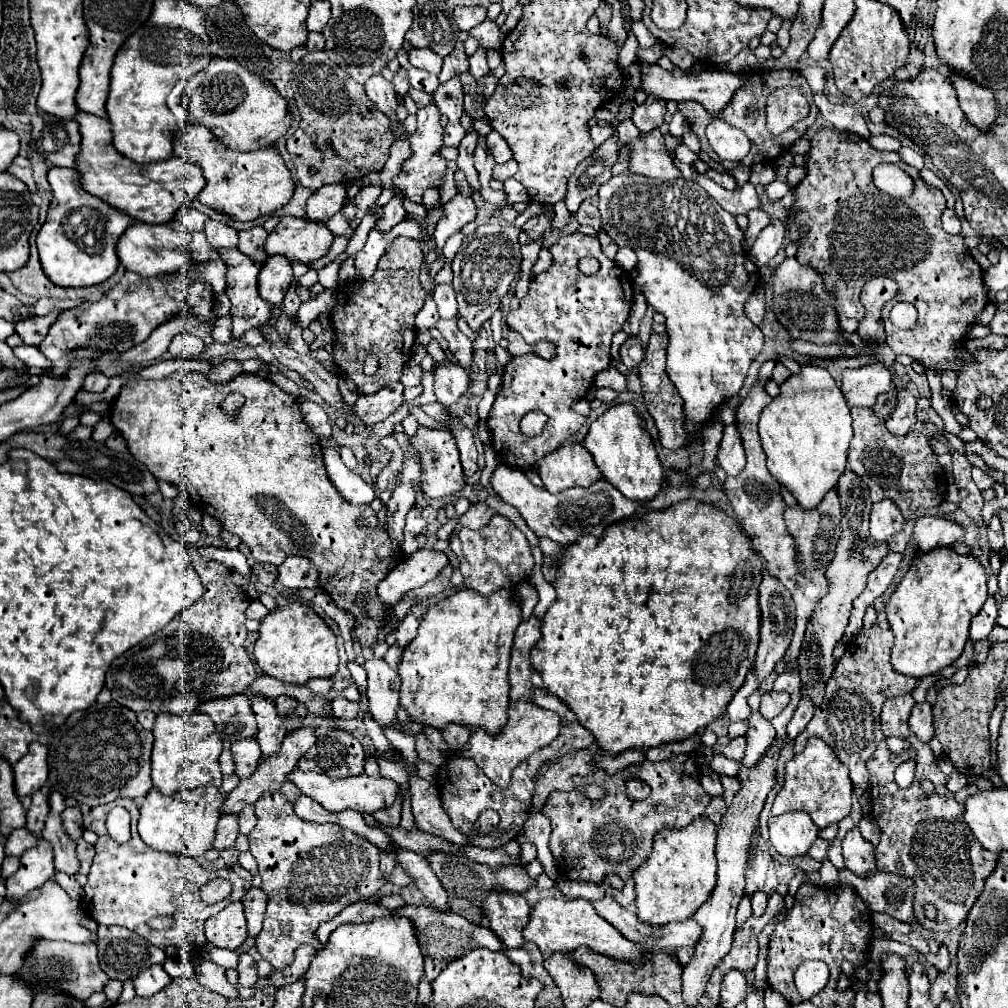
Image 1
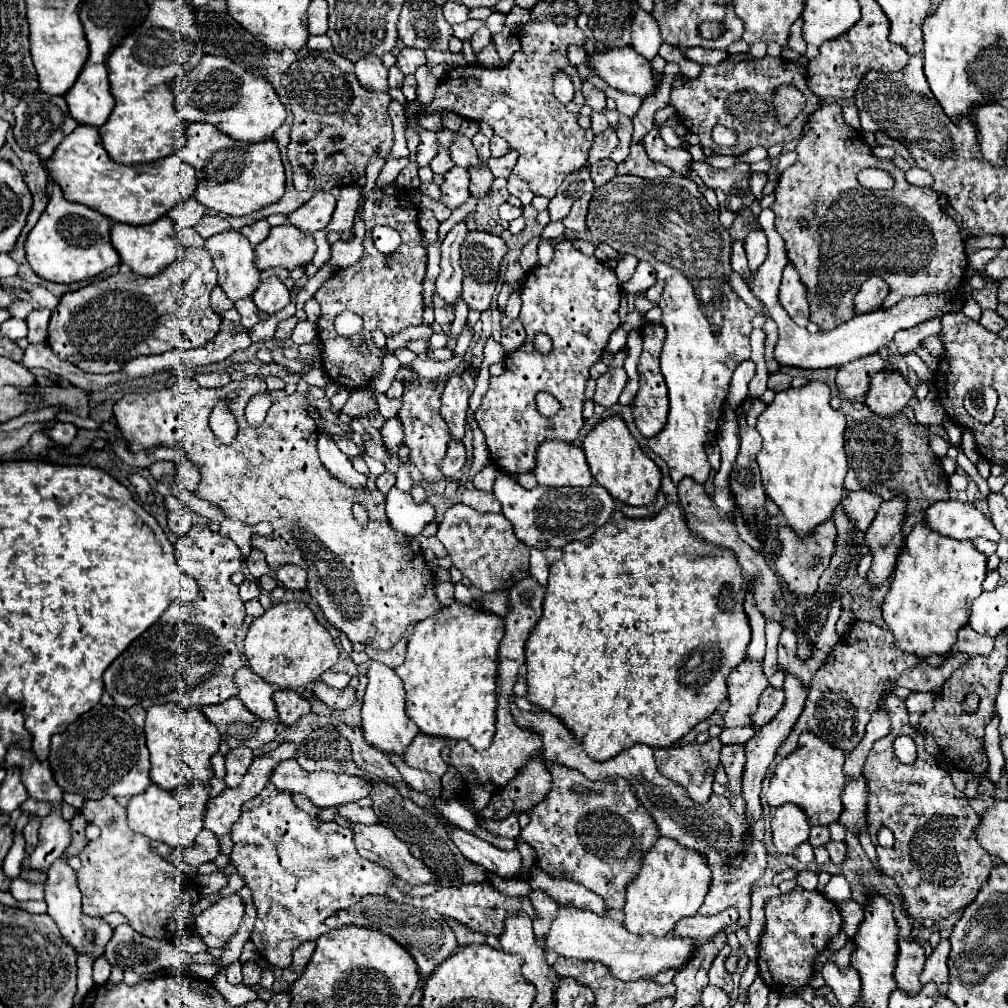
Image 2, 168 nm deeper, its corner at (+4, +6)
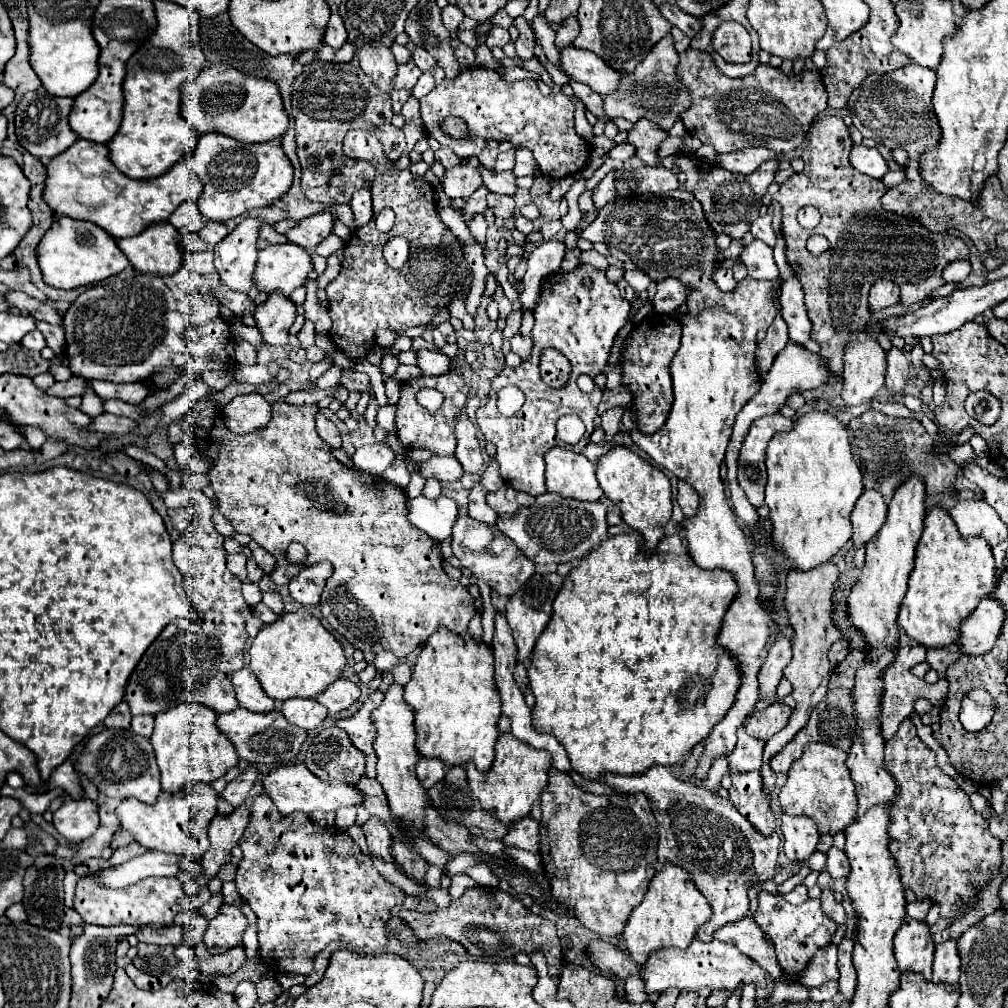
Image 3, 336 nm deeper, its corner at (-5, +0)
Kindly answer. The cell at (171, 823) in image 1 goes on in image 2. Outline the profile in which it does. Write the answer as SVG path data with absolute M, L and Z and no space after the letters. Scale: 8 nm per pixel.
M193 780L187 787L163 790L151 784L143 794L131 796L127 804L127 824L133 832L139 832L151 840L165 842L173 848L189 848L195 836L201 832L201 818L205 818L205 802L209 800L210 784Z

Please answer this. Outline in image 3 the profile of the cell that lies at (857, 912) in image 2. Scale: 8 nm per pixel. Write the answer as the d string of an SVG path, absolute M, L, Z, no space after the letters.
M824 888L820 900L822 900L822 910L824 910L834 922L846 924L846 912L844 912L844 906L842 906L842 902L838 902L838 900L834 898L834 890Z

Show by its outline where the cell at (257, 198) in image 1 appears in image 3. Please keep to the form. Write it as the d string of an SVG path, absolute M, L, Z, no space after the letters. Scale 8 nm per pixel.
M202 134L196 150L190 154L192 170L204 184L198 208L204 218L216 222L226 222L230 218L248 214L254 208L270 206L292 186L292 164L280 144L240 144L234 138L224 138L224 144L220 144L218 134Z

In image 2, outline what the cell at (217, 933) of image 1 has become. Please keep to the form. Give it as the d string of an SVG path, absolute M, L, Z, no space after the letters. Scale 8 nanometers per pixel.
M239 894L219 898L195 918L195 928L209 948L223 948L235 934L243 918L243 902Z

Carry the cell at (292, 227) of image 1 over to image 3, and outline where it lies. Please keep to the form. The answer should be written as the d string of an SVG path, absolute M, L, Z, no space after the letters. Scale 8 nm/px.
M284 242L284 244L276 244L270 248L264 248L258 252L258 266L254 272L254 284L260 292L274 292L280 290L282 294L290 296L292 290L296 290L298 286L302 286L308 280L308 274L314 270L312 264L312 256L310 252L306 252L306 248Z

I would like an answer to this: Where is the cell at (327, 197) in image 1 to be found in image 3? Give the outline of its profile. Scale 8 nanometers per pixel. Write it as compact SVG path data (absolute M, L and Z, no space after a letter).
M322 210L314 216L300 220L294 228L286 232L286 238L306 250L312 250L328 234L332 234L332 228L334 228L334 214L330 210Z

